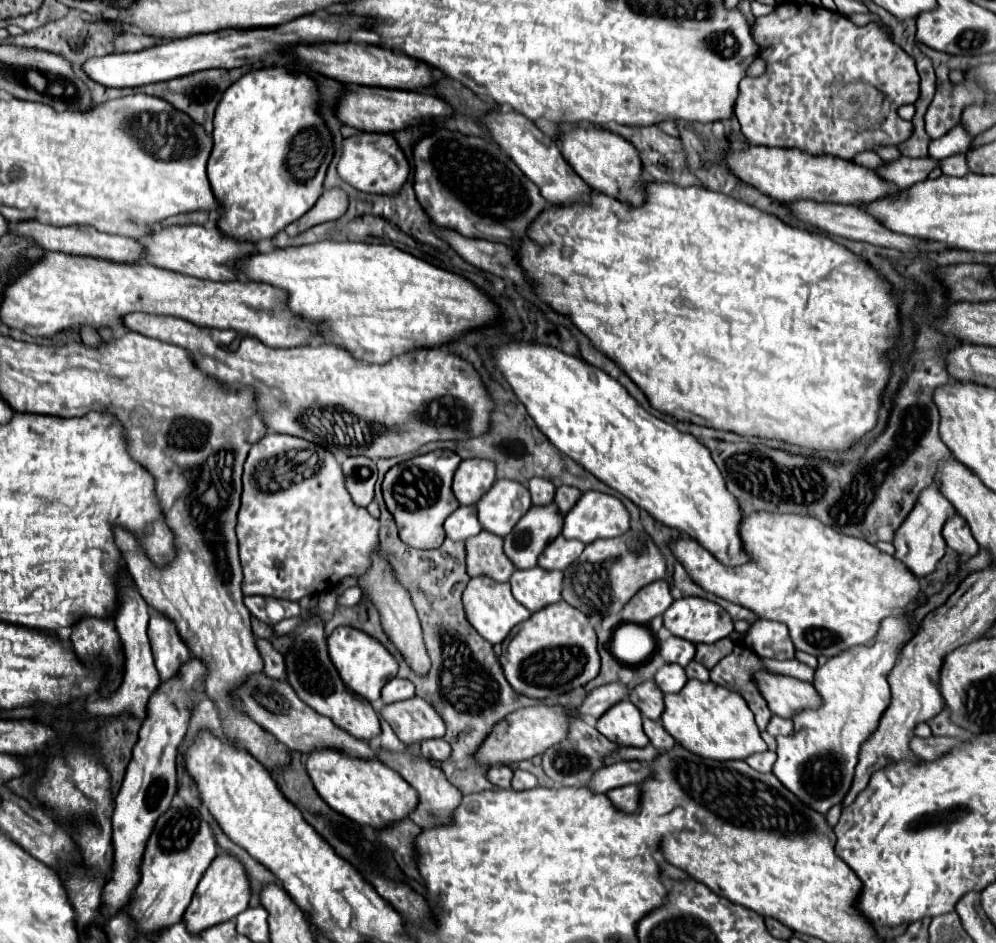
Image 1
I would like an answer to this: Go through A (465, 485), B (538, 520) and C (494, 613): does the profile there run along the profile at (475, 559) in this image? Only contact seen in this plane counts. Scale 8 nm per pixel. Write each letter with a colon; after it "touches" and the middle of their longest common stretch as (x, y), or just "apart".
A: apart
B: touches (507, 555)
C: touches (490, 577)

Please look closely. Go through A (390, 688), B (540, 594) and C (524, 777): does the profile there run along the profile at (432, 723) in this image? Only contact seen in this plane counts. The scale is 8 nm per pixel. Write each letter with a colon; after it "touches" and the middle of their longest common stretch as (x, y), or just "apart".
A: touches (398, 700)
B: apart
C: apart

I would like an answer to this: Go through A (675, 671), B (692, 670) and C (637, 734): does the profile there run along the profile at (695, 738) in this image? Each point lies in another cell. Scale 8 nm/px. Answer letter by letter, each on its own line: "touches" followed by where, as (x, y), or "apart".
A: touches (679, 691)
B: touches (699, 679)
C: apart

